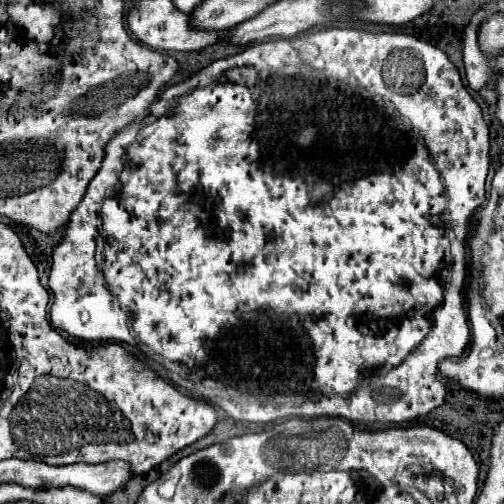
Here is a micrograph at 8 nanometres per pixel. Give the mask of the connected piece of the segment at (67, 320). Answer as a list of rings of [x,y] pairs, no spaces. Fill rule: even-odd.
[[[326,27],[326,29],[324,29],[324,28],[321,28],[321,29],[318,29],[318,30],[313,30],[313,31],[311,31],[311,32],[306,32],[306,33],[303,33],[303,34],[300,34],[300,35],[297,35],[297,36],[295,36],[295,37],[292,37],[292,38],[281,38],[281,39],[270,39],[270,41],[262,41],[262,43],[256,43],[256,45],[248,45],[248,47],[246,47],[246,49],[244,49],[244,50],[242,50],[242,51],[240,51],[240,53],[236,53],[236,54],[235,54],[235,55],[232,55],[232,56],[229,56],[229,57],[228,57],[228,58],[227,58],[227,59],[223,59],[223,60],[218,60],[218,61],[214,61],[214,62],[213,62],[213,63],[211,63],[211,64],[210,64],[210,65],[208,65],[208,66],[207,66],[207,67],[206,67],[206,68],[204,68],[204,69],[202,69],[202,71],[199,71],[199,72],[198,72],[198,73],[196,73],[196,74],[194,74],[194,75],[192,75],[192,76],[191,76],[191,77],[190,77],[190,78],[189,78],[189,79],[186,79],[186,80],[184,80],[184,81],[181,81],[181,82],[179,82],[179,84],[172,84],[172,85],[169,85],[169,86],[167,86],[167,87],[166,87],[166,89],[165,89],[165,90],[164,90],[164,91],[163,91],[163,93],[162,93],[162,95],[161,95],[161,98],[172,98],[172,99],[174,99],[174,100],[176,100],[176,101],[172,101],[172,107],[170,107],[170,109],[168,109],[168,111],[166,111],[166,113],[164,113],[164,115],[162,115],[162,117],[158,117],[158,119],[156,119],[156,121],[152,121],[152,123],[148,123],[148,125],[146,125],[146,127],[144,127],[144,123],[146,123],[146,119],[140,119],[140,121],[136,121],[136,123],[130,123],[130,125],[126,125],[126,127],[124,127],[124,129],[120,129],[120,131],[116,131],[116,135],[114,135],[114,137],[112,137],[112,139],[110,139],[110,141],[108,141],[108,143],[106,143],[106,147],[104,147],[104,163],[102,163],[102,167],[100,167],[100,169],[98,169],[98,173],[96,173],[96,175],[94,175],[94,179],[92,179],[92,181],[90,181],[90,185],[88,185],[88,189],[86,189],[86,195],[84,195],[84,199],[82,199],[82,201],[80,201],[80,205],[78,205],[78,209],[76,209],[76,211],[74,211],[74,213],[72,213],[72,215],[70,215],[70,219],[68,219],[68,223],[66,223],[66,225],[64,225],[64,231],[62,231],[62,241],[60,241],[60,243],[58,243],[58,245],[56,245],[56,247],[54,247],[54,251],[52,251],[52,271],[50,271],[50,279],[48,279],[48,287],[50,287],[50,289],[52,289],[52,293],[54,293],[54,305],[52,305],[52,309],[50,309],[50,321],[52,321],[52,325],[54,325],[54,327],[56,327],[56,329],[62,329],[62,331],[66,331],[66,333],[68,333],[68,335],[72,335],[72,337],[76,337],[76,339],[82,339],[82,341],[96,341],[96,343],[110,343],[110,341],[116,341],[116,343],[127,343],[127,344],[129,344],[129,345],[131,345],[131,346],[137,346],[137,347],[138,347],[138,349],[139,349],[139,350],[140,350],[140,351],[141,351],[141,352],[142,352],[142,353],[143,353],[143,354],[144,354],[144,355],[145,355],[145,356],[144,356],[144,357],[145,357],[145,361],[146,361],[146,362],[147,362],[147,364],[148,364],[148,365],[149,365],[149,366],[152,366],[152,367],[153,367],[153,368],[154,368],[154,370],[155,370],[155,371],[156,371],[156,373],[157,373],[157,374],[158,374],[158,375],[171,375],[171,374],[173,374],[173,373],[180,373],[180,375],[179,375],[179,376],[178,376],[178,377],[177,377],[177,378],[178,378],[178,379],[171,379],[171,381],[172,381],[172,382],[173,382],[173,383],[174,383],[174,385],[177,385],[177,386],[180,386],[180,384],[181,384],[181,383],[180,383],[180,381],[181,381],[181,379],[183,379],[183,378],[184,378],[184,379],[188,379],[188,381],[190,381],[190,383],[191,383],[191,384],[190,384],[190,391],[192,391],[192,395],[193,395],[193,396],[194,396],[194,397],[196,397],[196,398],[197,398],[197,397],[198,397],[198,398],[200,398],[200,397],[201,397],[201,398],[203,398],[203,399],[206,399],[206,400],[207,400],[207,401],[209,401],[209,402],[210,402],[210,403],[212,403],[212,405],[215,405],[215,406],[216,406],[216,407],[219,407],[219,408],[221,408],[221,409],[222,409],[222,410],[224,410],[224,412],[225,412],[225,413],[226,413],[226,415],[227,415],[227,416],[228,416],[228,417],[230,417],[230,418],[232,418],[232,419],[234,419],[234,420],[235,420],[235,421],[242,421],[242,422],[248,422],[248,423],[272,423],[272,422],[275,422],[275,421],[278,421],[278,420],[281,420],[281,419],[285,419],[285,418],[290,418],[290,417],[304,417],[304,418],[312,418],[312,417],[320,417],[320,415],[338,415],[338,417],[344,417],[344,419],[348,419],[348,421],[352,421],[352,423],[362,423],[362,425],[400,425],[400,423],[408,423],[408,421],[412,421],[412,419],[416,419],[416,417],[420,417],[420,415],[426,415],[426,413],[430,413],[430,411],[434,411],[434,409],[436,409],[436,407],[442,407],[442,405],[444,405],[444,401],[446,401],[446,393],[448,393],[448,389],[446,389],[446,381],[444,381],[444,377],[442,377],[442,375],[440,375],[440,371],[438,371],[438,363],[440,363],[440,361],[442,361],[442,359],[452,359],[452,357],[460,357],[460,355],[462,355],[462,353],[464,353],[464,349],[466,349],[466,345],[468,345],[468,341],[470,341],[470,327],[468,327],[468,317],[466,317],[466,311],[464,311],[464,301],[466,301],[466,295],[464,295],[464,293],[466,293],[466,239],[468,239],[468,233],[470,233],[470,223],[472,223],[472,217],[474,217],[474,213],[476,213],[476,211],[478,211],[478,209],[480,209],[480,205],[482,205],[482,203],[484,203],[484,181],[486,181],[486,175],[488,175],[488,167],[490,167],[490,155],[488,155],[488,151],[490,151],[490,137],[488,137],[488,125],[486,125],[486,123],[484,123],[484,117],[482,117],[482,111],[480,111],[480,105],[478,105],[478,103],[476,103],[476,101],[474,101],[474,99],[472,99],[472,97],[470,97],[470,93],[468,93],[468,91],[466,91],[466,87],[464,87],[464,85],[462,85],[462,79],[460,79],[460,73],[458,73],[458,69],[456,69],[456,67],[454,67],[454,65],[452,65],[452,61],[450,61],[450,59],[448,59],[448,57],[446,57],[446,53],[444,53],[444,51],[442,51],[442,49],[438,49],[438,47],[434,47],[434,45],[430,45],[430,43],[426,43],[426,41],[420,41],[420,39],[416,39],[416,37],[414,37],[414,35],[408,35],[408,33],[382,33],[382,31],[378,31],[378,33],[370,33],[370,31],[362,31],[362,29],[352,29],[352,27]],[[376,96],[378,96],[378,97],[379,97],[379,98],[380,98],[380,97],[381,97],[381,98],[382,98],[382,99],[384,99],[384,100],[389,100],[389,102],[390,102],[390,101],[391,101],[391,102],[390,102],[390,103],[391,103],[391,105],[393,105],[393,106],[394,106],[394,108],[395,108],[395,110],[398,110],[398,111],[400,111],[400,115],[408,115],[408,119],[412,119],[412,123],[416,123],[416,129],[418,129],[418,131],[420,131],[420,135],[424,135],[424,143],[428,143],[428,149],[426,149],[426,145],[424,145],[424,143],[420,143],[420,139],[416,139],[416,129],[414,129],[414,127],[408,127],[408,119],[400,119],[400,115],[396,115],[396,111],[388,111],[388,107],[384,107],[384,103],[380,103],[380,99],[376,99]],[[308,125],[316,125],[316,127],[314,127],[314,137],[312,137],[312,139],[310,139],[310,141],[308,141],[308,143],[306,143],[306,137],[304,137],[304,129],[306,129],[306,127],[308,127]],[[430,155],[432,155],[432,159],[436,159],[436,167],[438,167],[438,171],[440,171],[440,175],[442,175],[442,176],[443,176],[443,177],[444,177],[444,185],[446,185],[446,189],[444,189],[444,185],[442,185],[442,183],[440,183],[440,175],[438,175],[438,171],[436,171],[436,167],[432,167],[432,159],[430,159]],[[446,205],[448,205],[448,209],[450,209],[450,215],[452,215],[452,221],[454,221],[454,233],[456,233],[456,241],[454,241],[454,243],[452,243],[452,259],[454,259],[454,263],[452,263],[452,277],[450,277],[450,279],[448,279],[448,283],[446,283],[446,287],[444,287],[444,269],[446,269],[446,267],[448,267],[448,265],[450,265],[450,261],[452,261],[452,259],[450,259],[450,241],[448,241],[448,235],[446,235],[446,225],[448,225],[448,219],[446,219]],[[102,224],[103,224],[103,233],[102,233],[102,234],[100,234],[100,235],[102,235],[102,236],[104,236],[104,237],[105,237],[105,239],[106,239],[106,241],[107,241],[107,243],[106,243],[106,245],[105,245],[105,247],[104,247],[104,250],[103,250],[103,255],[102,255],[102,257],[103,257],[103,259],[102,259],[102,260],[103,260],[103,261],[102,261],[102,262],[100,262],[100,263],[97,263],[97,265],[98,265],[98,267],[96,267],[96,262],[97,262],[97,260],[96,260],[96,259],[97,259],[97,257],[96,257],[96,255],[95,255],[95,251],[96,251],[96,239],[97,239],[97,237],[98,237],[98,235],[99,235],[99,230],[98,230],[98,229],[100,229],[100,228],[101,228],[101,227],[102,227]],[[302,345],[314,345],[314,357],[312,357],[312,359],[310,359],[310,349],[294,349],[294,347],[302,347]],[[372,367],[380,367],[380,371],[390,371],[390,369],[392,369],[392,371],[390,371],[390,373],[386,373],[386,375],[384,375],[384,377],[380,377],[380,379],[378,379],[378,383],[376,383],[376,385],[372,385],[372,387],[360,387],[360,389],[356,389],[356,387],[358,387],[358,385],[360,385],[360,377],[362,377],[362,373],[364,373],[364,371],[370,371],[370,369],[372,369]]]

